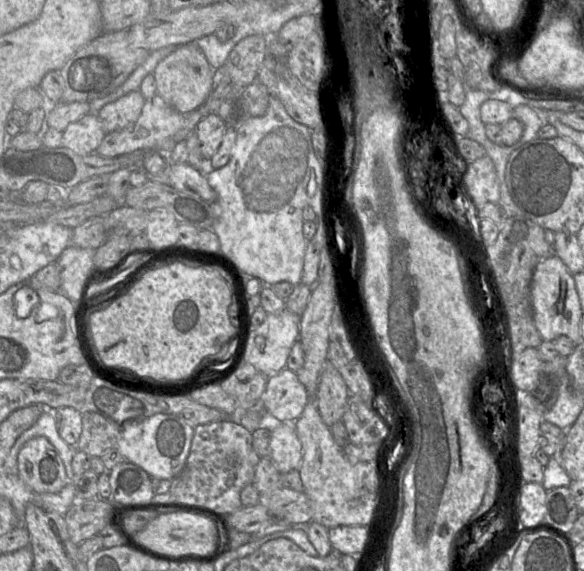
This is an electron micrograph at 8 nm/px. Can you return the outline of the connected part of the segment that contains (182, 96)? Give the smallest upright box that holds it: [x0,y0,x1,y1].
[154,43,214,115]

